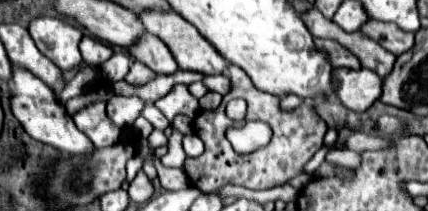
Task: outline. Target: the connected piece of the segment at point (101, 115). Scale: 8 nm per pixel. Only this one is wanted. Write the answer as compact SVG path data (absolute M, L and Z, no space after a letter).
M94 100L74 116L78 130L82 130L96 148L114 145L119 141L122 129L114 126L106 116L106 102Z

